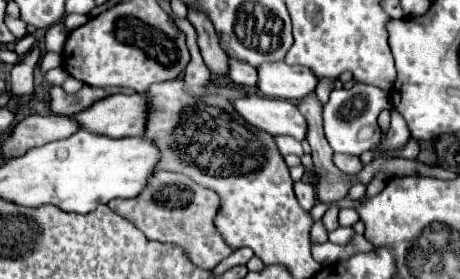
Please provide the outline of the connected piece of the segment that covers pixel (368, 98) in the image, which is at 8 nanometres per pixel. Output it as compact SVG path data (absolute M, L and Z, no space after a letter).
M355 84L353 88L341 88L333 90L329 96L329 102L323 106L323 130L329 146L333 152L345 152L345 154L363 154L367 150L375 150L377 154L383 154L387 150L403 148L405 142L411 138L408 126L404 118L396 111L393 111L392 121L387 136L383 138L383 132L377 124L377 116L383 108L394 110L389 96L379 90L377 86L367 86L367 84Z

